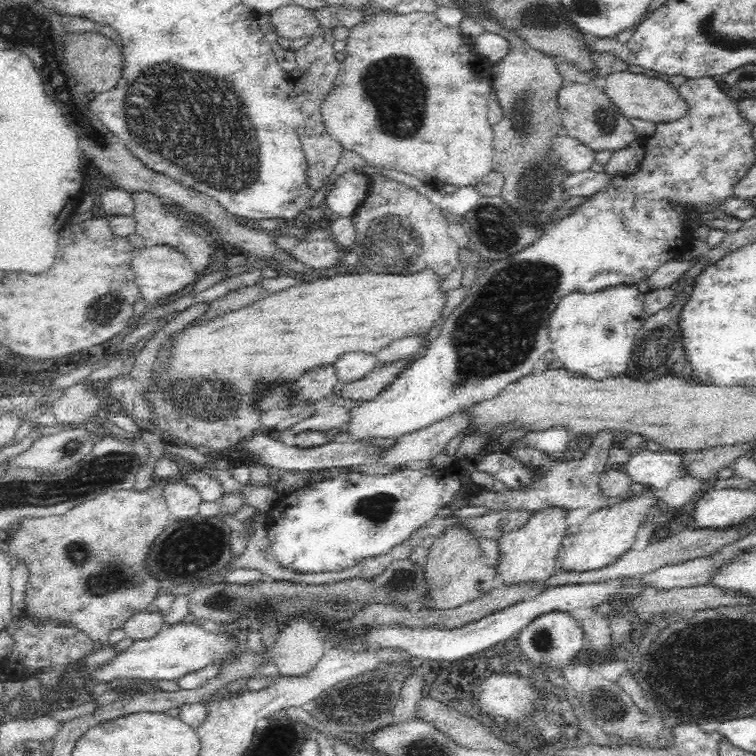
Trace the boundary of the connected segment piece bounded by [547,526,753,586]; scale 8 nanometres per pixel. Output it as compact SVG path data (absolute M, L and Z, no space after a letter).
M740 526L740 528L728 528L728 530L718 529L700 529L684 530L678 536L672 538L655 538L655 540L645 550L631 550L624 552L618 559L612 561L608 566L600 568L600 570L588 571L586 573L564 573L558 572L547 580L547 586L562 584L594 584L609 582L611 579L634 578L636 575L644 575L657 571L662 566L683 563L696 558L708 557L714 555L725 547L736 545L740 540L744 540L746 536L753 533L748 526Z

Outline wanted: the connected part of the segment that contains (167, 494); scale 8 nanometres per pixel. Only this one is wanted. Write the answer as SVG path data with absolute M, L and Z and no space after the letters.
M180 483L166 484L163 496L171 515L171 523L198 515L199 505L203 502L196 490Z

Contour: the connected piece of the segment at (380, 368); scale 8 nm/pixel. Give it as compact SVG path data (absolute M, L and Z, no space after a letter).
M409 355L394 362L380 362L362 380L347 384L338 389L345 398L350 398L356 403L364 403L376 398L387 385L396 380L418 356Z

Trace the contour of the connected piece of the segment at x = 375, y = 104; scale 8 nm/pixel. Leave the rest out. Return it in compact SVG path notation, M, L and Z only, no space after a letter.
M383 12L367 18L362 26L354 28L346 41L346 59L342 62L340 74L336 78L330 94L321 106L321 115L325 120L325 128L328 133L342 143L343 149L350 149L359 152L368 162L412 174L424 181L432 188L440 190L442 186L473 186L475 187L490 171L493 158L493 125L488 124L486 112L488 103L486 98L492 92L492 72L487 69L489 64L483 57L476 54L470 45L469 39L461 35L456 28L445 26L437 20L435 14L404 14L398 15L395 12Z

